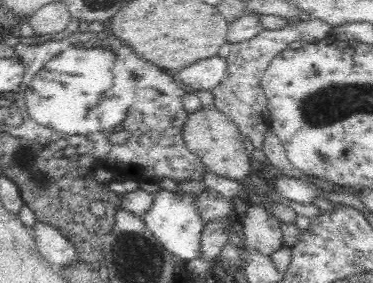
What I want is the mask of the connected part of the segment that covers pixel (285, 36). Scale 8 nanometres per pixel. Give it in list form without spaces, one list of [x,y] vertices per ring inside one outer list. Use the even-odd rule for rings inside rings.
[[[309,19],[293,26],[286,26],[279,30],[262,30],[258,35],[232,44],[225,60],[227,61],[226,77],[214,89],[210,89],[213,106],[224,113],[239,130],[243,138],[248,138],[255,149],[262,150],[266,133],[270,130],[270,111],[267,98],[263,92],[261,81],[264,72],[274,57],[281,51],[288,49],[294,41],[314,43],[328,37],[335,31],[325,21]]]

